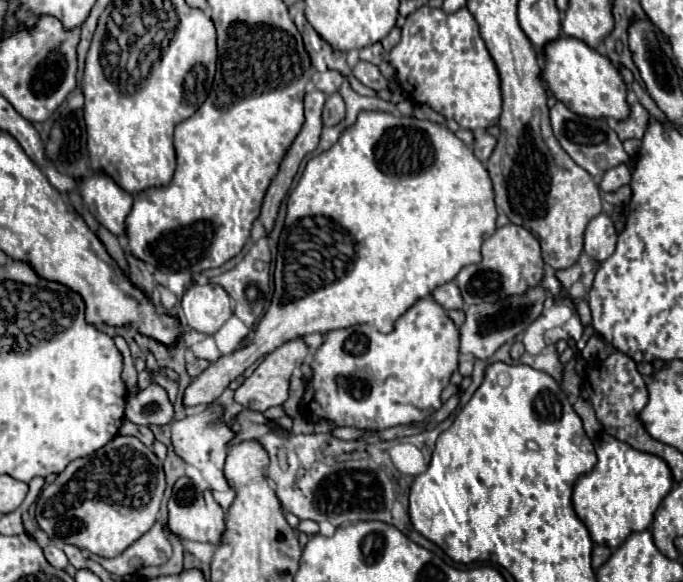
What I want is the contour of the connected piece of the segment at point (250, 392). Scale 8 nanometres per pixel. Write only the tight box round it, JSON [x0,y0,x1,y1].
[235,339,309,411]

